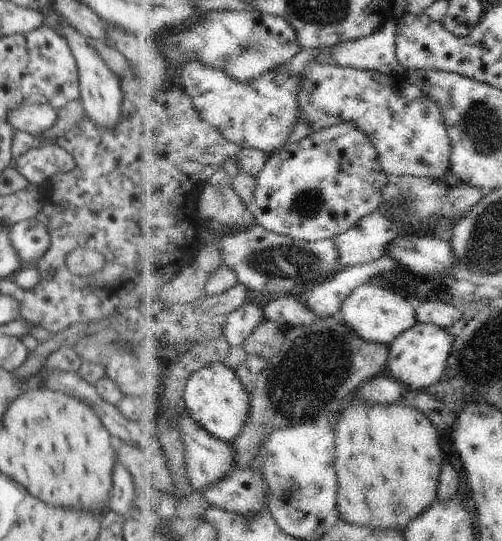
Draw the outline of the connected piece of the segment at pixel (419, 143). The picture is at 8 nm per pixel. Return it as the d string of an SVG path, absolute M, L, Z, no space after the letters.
M314 61L310 63L301 82L301 120L308 122L313 129L311 134L319 133L345 122L355 122L377 146L384 170L390 176L414 175L433 179L444 179L453 164L453 138L449 133L445 110L437 99L408 82L399 73L384 74L382 71L357 69L338 65L325 65Z

